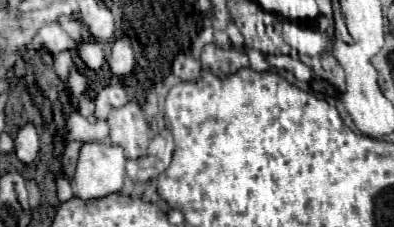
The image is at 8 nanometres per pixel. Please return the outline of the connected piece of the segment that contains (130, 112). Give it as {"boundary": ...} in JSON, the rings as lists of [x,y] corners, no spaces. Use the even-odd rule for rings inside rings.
{"boundary":[[[127,103],[119,109],[113,109],[107,117],[109,137],[113,145],[121,145],[127,159],[139,159],[145,155],[145,149],[151,141],[149,123],[137,103]]]}

